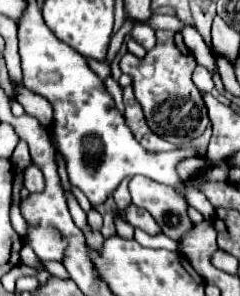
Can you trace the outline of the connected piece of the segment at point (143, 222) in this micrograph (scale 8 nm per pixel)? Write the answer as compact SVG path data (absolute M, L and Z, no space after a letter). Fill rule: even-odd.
M133 203L125 207L125 219L127 219L133 227L139 227L139 229L147 231L149 235L157 235L157 233L161 233L161 229L159 229L159 225L155 223L155 219L153 219L147 211L135 207Z

